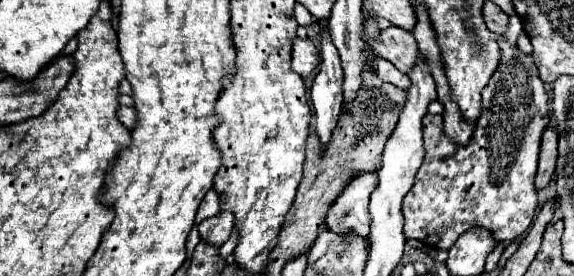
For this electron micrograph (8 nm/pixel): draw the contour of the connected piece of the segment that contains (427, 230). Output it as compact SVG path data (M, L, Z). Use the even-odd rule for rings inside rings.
M501 43L501 51L501 67L495 71L493 79L483 91L483 113L475 123L475 133L467 147L457 147L453 141L445 137L441 115L423 117L425 161L421 163L415 175L415 185L403 199L403 233L407 239L413 237L429 247L449 249L461 233L479 225L489 229L493 237L499 243L503 243L519 239L533 223L537 207L537 191L533 179L537 171L537 151L541 133L551 119L551 109L547 105L549 95L543 87L543 81L537 75L537 67L531 57L523 55L517 47L509 43Z

